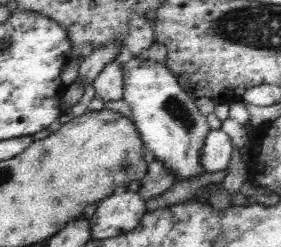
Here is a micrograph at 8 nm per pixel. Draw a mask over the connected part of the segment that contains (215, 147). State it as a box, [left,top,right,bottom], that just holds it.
[201,129,233,171]

